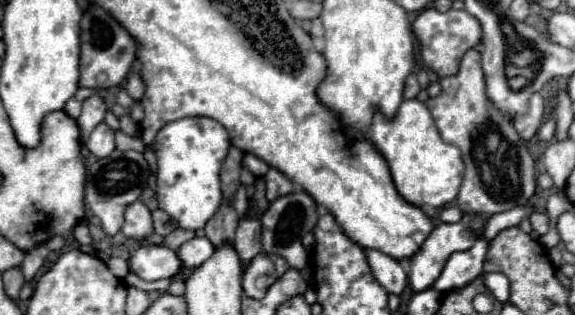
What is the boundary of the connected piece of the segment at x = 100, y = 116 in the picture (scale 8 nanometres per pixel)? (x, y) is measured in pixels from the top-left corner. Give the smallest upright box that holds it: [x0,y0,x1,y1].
[77,93,107,143]

